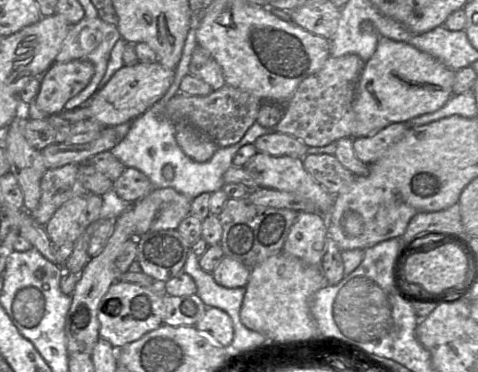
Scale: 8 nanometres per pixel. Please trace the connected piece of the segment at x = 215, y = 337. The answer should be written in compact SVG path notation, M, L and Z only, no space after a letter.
M207 307L204 316L194 326L201 333L207 333L215 343L223 347L229 347L234 337L231 317L216 307Z

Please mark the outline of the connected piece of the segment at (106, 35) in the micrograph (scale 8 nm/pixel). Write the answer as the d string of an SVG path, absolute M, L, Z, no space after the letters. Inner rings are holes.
M84 16L77 24L70 27L55 62L64 63L72 60L90 61L94 66L94 74L89 84L78 95L71 98L64 106L65 111L71 111L84 104L96 90L107 69L110 53L121 38L117 26L104 22L99 17Z

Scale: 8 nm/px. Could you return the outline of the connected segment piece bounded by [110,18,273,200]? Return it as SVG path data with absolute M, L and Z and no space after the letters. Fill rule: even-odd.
M196 18L191 23L180 61L174 70L172 84L166 94L145 113L132 121L132 125L124 137L110 151L126 168L135 168L145 174L154 188L173 188L184 194L190 200L202 193L212 194L224 186L223 174L232 166L232 160L237 151L244 145L253 144L256 139L273 131L255 122L236 144L228 147L218 147L213 156L200 163L189 158L179 147L175 139L175 124L165 117L165 107L170 99L179 92L181 79L189 73L192 52L197 46L195 30L198 26Z

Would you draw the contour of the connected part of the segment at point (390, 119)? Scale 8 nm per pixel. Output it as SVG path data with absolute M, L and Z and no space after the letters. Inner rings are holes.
M380 39L374 55L364 65L356 89L352 138L371 136L393 123L439 110L453 96L456 72L413 46Z

